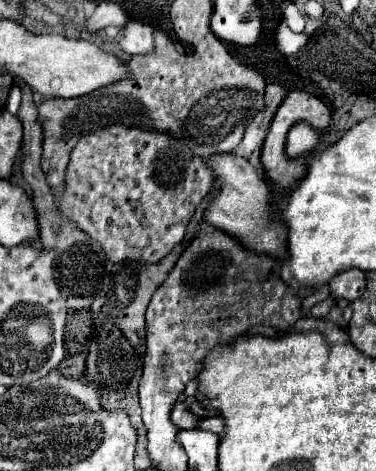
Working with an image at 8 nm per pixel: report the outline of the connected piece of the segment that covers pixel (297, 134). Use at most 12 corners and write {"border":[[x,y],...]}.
{"border":[[297,122],[287,134],[289,158],[309,154],[319,144],[319,132]]}

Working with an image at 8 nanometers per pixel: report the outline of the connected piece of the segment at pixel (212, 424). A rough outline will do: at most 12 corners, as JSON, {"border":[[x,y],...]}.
{"border":[[219,416],[199,420],[197,428],[223,434],[223,426]]}

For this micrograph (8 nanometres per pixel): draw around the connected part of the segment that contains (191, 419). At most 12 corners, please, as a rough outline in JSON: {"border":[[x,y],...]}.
{"border":[[175,402],[171,422],[179,430],[197,424],[183,402]]}

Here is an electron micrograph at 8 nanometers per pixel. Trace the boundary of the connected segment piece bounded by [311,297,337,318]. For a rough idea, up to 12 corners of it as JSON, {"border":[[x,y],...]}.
{"border":[[329,297],[311,309],[315,318],[325,317],[336,304]]}

